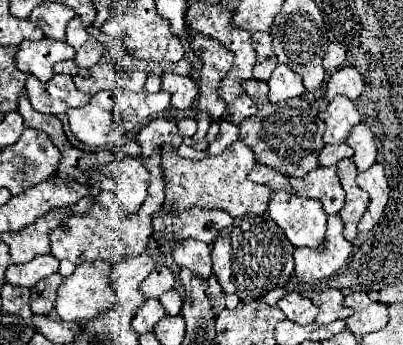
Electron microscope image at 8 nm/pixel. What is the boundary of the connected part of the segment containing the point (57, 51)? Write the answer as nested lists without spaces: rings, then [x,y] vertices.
[[[44,37],[44,39],[40,39],[40,41],[22,41],[22,43],[18,45],[16,67],[18,67],[20,71],[28,73],[28,75],[34,75],[38,81],[46,83],[46,81],[50,81],[52,75],[54,75],[54,71],[52,71],[54,63],[66,61],[66,59],[74,59],[74,49],[70,49],[70,45],[64,43],[64,41],[52,41],[52,39]]]

